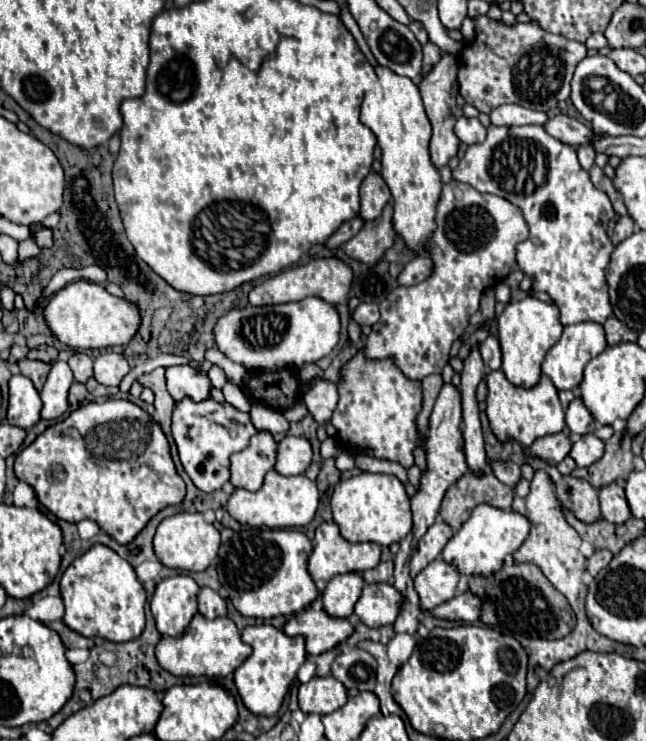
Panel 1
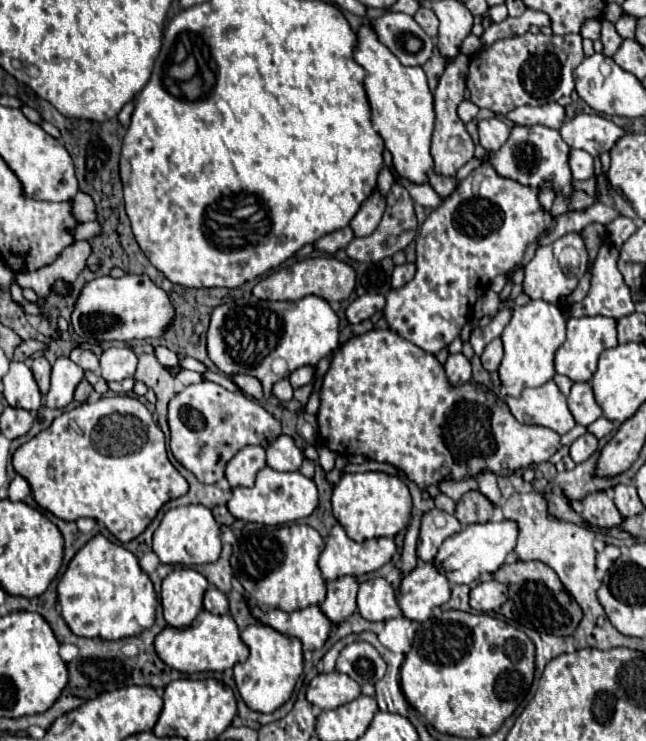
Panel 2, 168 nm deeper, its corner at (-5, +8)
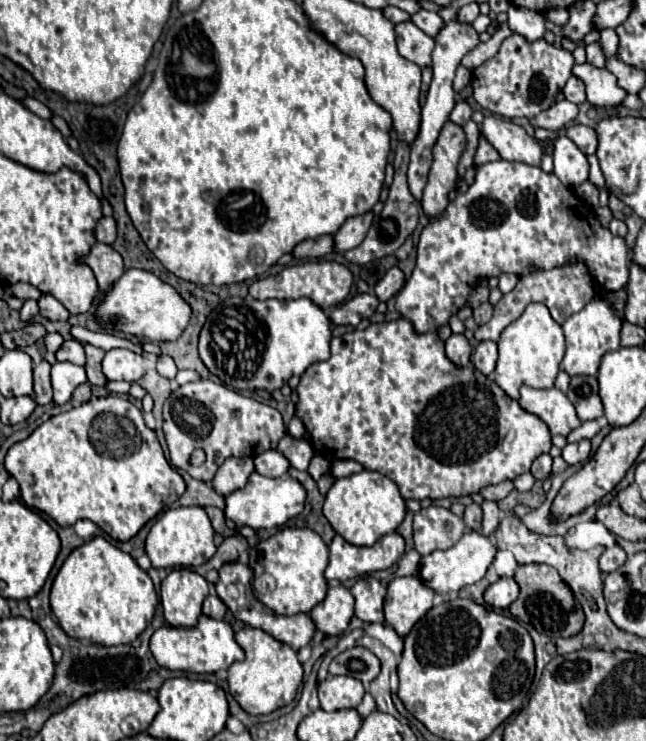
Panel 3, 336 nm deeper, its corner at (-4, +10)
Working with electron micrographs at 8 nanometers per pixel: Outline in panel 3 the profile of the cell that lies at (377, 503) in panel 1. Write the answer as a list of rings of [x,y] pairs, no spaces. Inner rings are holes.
[[[362,470],[352,476],[338,478],[328,490],[324,502],[324,516],[332,524],[334,532],[354,546],[370,546],[384,534],[396,532],[404,514],[406,506],[396,482],[374,470]]]

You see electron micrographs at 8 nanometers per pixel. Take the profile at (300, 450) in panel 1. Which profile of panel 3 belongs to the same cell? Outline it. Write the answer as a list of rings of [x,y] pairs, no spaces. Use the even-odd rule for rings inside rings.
[[[266,450],[258,454],[254,458],[254,464],[256,464],[256,472],[262,472],[264,476],[270,476],[270,478],[278,478],[286,474],[290,468],[290,462],[278,450]]]

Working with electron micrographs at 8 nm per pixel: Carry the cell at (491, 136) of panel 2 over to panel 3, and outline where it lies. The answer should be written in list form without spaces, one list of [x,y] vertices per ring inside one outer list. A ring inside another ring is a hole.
[[[486,116],[482,126],[482,136],[498,150],[504,160],[524,162],[530,166],[538,166],[542,158],[542,148],[534,138],[526,134],[526,130],[510,120]]]

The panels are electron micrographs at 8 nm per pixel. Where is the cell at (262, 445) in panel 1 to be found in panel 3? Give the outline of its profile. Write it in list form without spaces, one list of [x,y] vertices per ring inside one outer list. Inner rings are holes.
[[[230,456],[214,476],[214,490],[222,496],[246,486],[250,474],[254,472],[254,458],[252,456]]]

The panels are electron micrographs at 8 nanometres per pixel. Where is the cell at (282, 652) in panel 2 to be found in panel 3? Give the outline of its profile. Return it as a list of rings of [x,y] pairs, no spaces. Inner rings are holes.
[[[252,626],[242,628],[236,634],[236,642],[246,652],[242,662],[234,662],[228,668],[228,686],[238,704],[248,714],[270,714],[276,708],[290,704],[302,682],[302,664],[296,656],[296,650],[284,642],[278,642],[268,632]]]

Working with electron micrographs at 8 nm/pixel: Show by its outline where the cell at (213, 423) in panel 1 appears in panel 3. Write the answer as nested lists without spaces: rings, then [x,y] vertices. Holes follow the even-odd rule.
[[[198,380],[180,386],[166,400],[164,434],[168,452],[172,456],[172,466],[176,466],[178,470],[186,470],[196,480],[210,482],[218,466],[228,456],[254,456],[264,450],[276,448],[278,440],[286,434],[286,426],[276,408],[242,396],[240,392],[220,386],[212,380]],[[196,448],[204,450],[206,460],[194,466],[190,462],[190,456]]]

